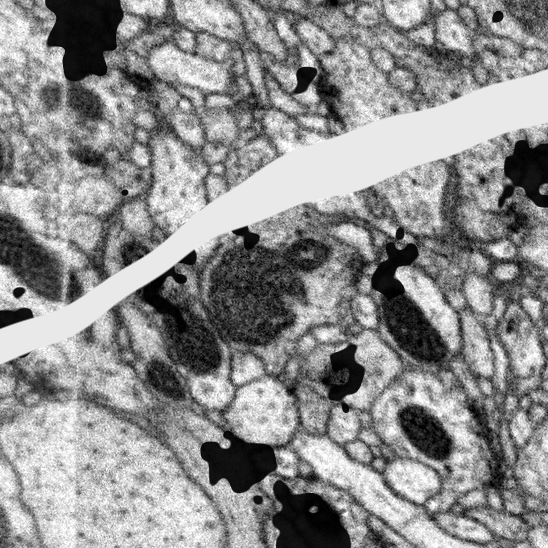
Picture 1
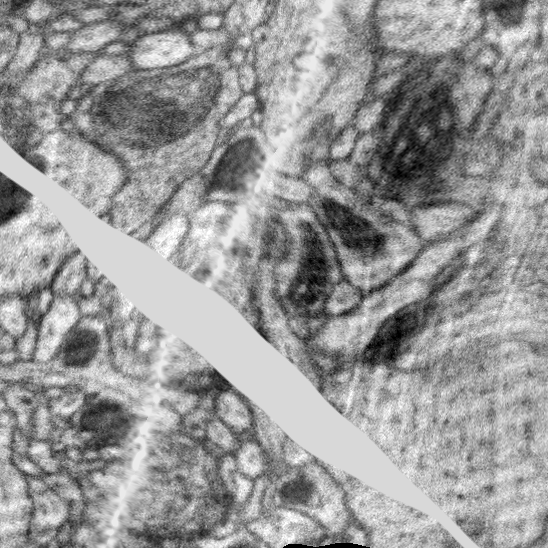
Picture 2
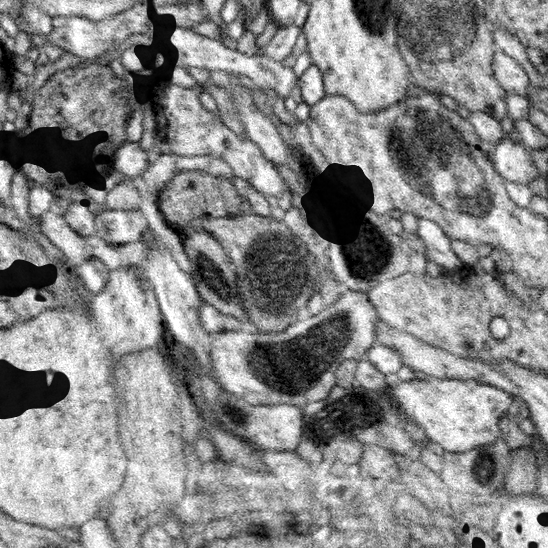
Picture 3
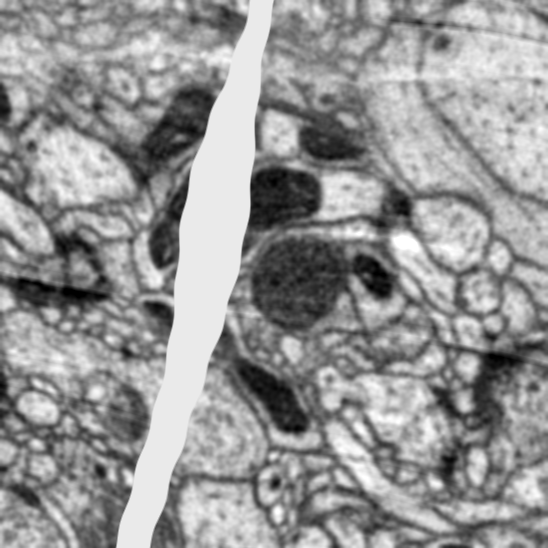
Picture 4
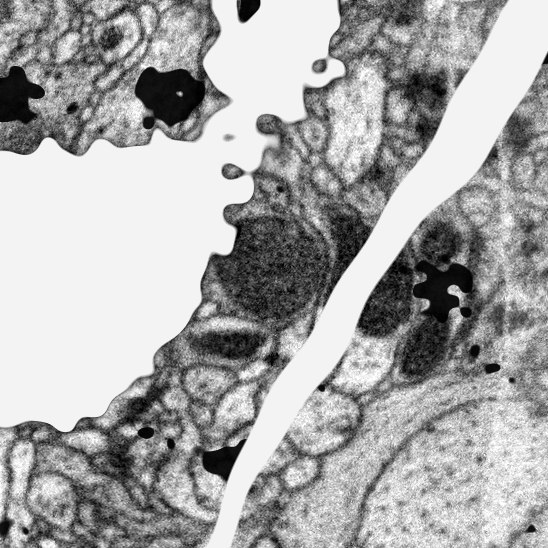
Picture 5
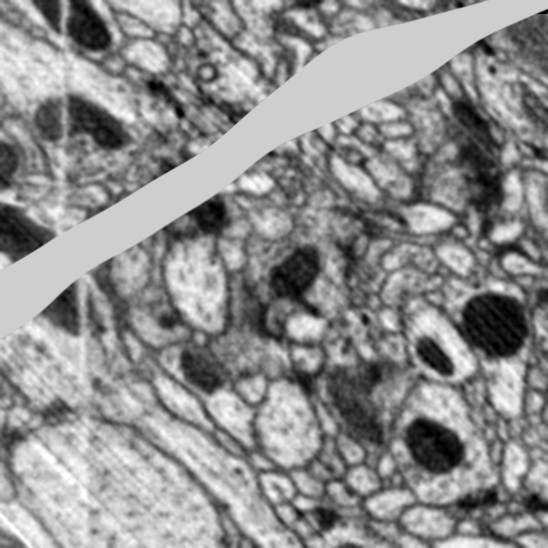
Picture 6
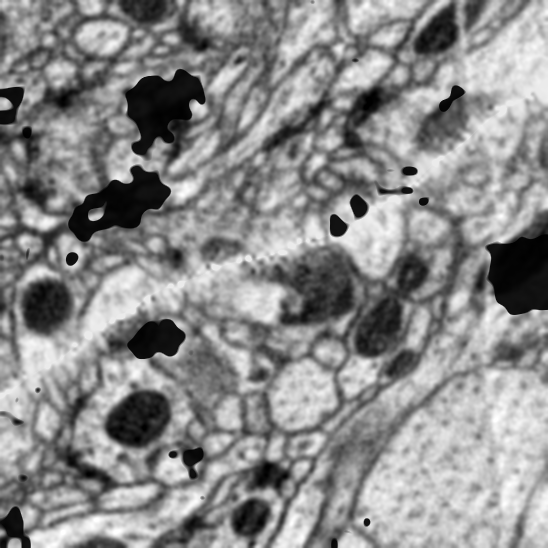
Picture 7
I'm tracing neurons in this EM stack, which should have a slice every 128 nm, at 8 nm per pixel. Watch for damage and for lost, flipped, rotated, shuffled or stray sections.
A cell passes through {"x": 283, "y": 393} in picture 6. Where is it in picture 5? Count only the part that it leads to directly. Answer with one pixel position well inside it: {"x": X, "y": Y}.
{"x": 320, "y": 421}

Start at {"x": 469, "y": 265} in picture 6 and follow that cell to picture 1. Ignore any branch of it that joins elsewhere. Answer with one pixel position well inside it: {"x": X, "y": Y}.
{"x": 476, "y": 292}

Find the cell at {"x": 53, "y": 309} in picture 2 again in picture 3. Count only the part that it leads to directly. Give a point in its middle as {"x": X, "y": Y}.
{"x": 185, "y": 48}

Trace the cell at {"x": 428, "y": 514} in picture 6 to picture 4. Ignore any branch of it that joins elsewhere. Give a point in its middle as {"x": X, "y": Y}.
{"x": 537, "y": 487}

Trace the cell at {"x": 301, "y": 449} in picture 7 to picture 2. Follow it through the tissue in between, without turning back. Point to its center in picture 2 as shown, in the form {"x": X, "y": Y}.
{"x": 232, "y": 410}

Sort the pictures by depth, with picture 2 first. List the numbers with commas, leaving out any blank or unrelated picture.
2, 3, 4, 5, 1, 7, 6

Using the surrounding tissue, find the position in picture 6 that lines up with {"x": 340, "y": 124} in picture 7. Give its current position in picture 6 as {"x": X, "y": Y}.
{"x": 184, "y": 110}

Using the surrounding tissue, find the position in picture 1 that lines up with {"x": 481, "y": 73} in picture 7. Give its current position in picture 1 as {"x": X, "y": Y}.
{"x": 47, "y": 61}

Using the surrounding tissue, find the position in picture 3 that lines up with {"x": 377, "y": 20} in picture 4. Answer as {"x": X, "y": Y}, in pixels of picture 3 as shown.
{"x": 150, "y": 530}

